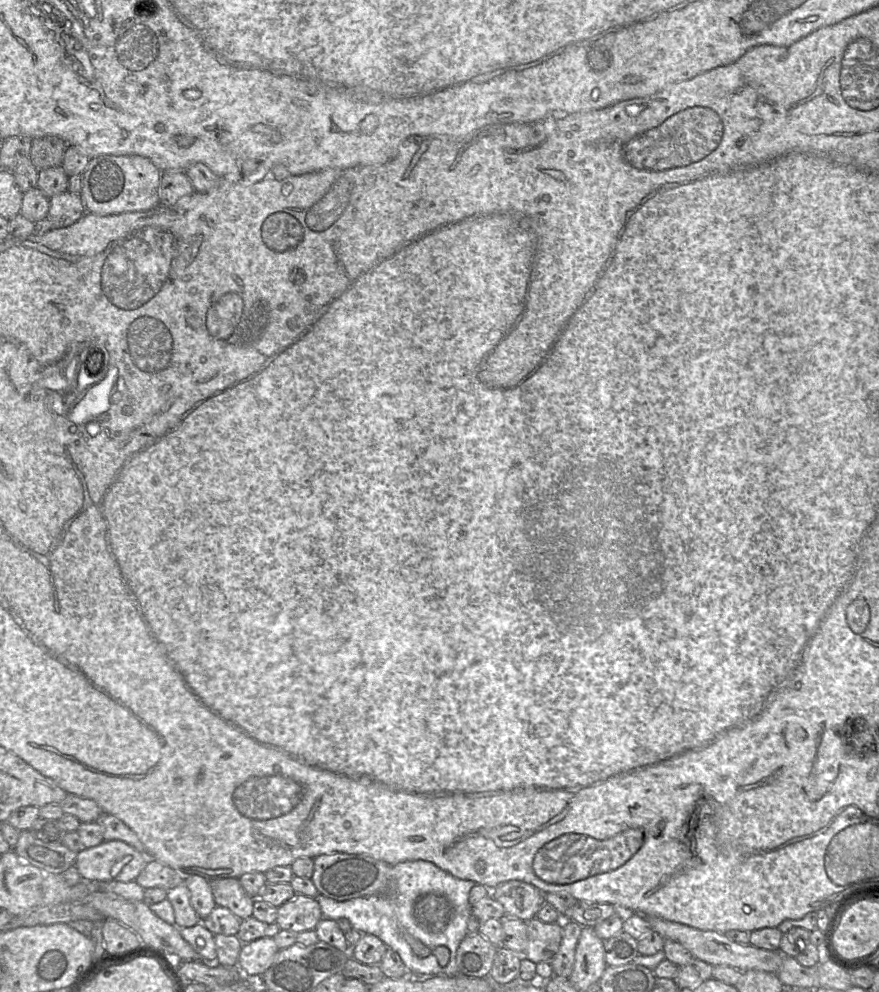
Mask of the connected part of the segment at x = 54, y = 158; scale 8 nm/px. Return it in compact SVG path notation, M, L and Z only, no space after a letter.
M44 136L32 140L30 159L37 170L62 165L68 144L57 136Z

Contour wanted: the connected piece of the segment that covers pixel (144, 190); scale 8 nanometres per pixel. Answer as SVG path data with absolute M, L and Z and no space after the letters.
M100 155L91 158L81 174L82 201L87 212L113 215L146 211L159 205L159 185L162 171L148 158L139 155Z

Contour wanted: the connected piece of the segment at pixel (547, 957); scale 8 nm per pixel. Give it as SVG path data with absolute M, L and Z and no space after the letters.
M536 917L526 922L528 946L524 957L531 962L551 962L562 940L562 923L547 924Z

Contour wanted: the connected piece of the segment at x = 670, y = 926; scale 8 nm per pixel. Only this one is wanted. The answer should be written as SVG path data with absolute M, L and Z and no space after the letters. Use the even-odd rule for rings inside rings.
M645 916L651 929L662 936L683 945L698 960L706 962L711 966L730 966L740 972L748 970L761 970L769 973L777 973L782 962L781 951L768 951L756 948L750 944L741 945L729 940L725 934L715 931L702 931L677 922L667 921L662 918Z

